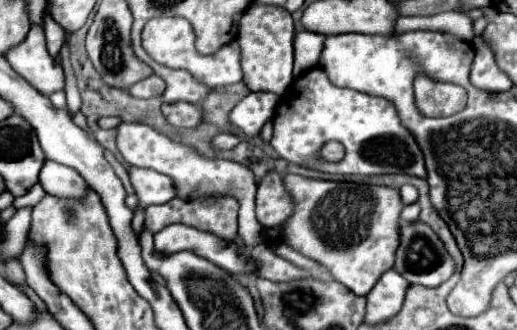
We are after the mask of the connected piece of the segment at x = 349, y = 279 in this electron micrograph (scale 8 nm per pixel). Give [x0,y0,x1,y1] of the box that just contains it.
[283,174,403,296]

